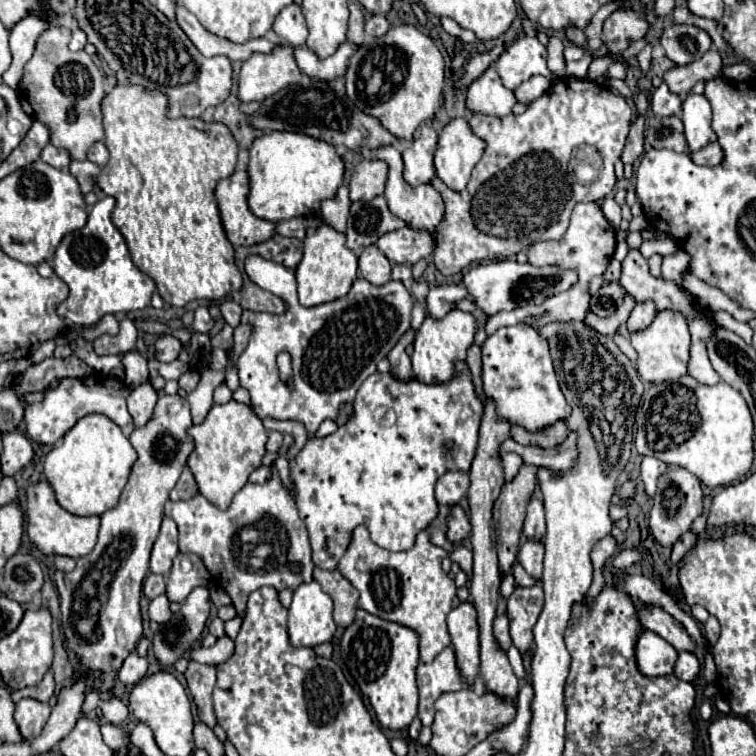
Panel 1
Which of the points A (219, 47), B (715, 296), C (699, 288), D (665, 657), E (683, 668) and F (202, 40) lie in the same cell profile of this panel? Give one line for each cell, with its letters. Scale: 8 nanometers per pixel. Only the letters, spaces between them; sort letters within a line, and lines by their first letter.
A F
B C
D
E

